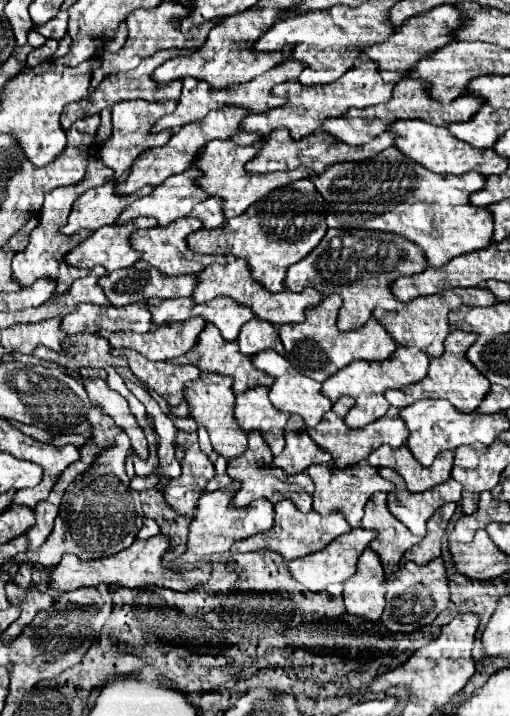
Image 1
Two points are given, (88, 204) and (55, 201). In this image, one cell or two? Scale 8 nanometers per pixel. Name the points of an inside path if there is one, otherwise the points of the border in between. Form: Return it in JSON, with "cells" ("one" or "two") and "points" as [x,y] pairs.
{"cells":"two","points":[[62,230],[68,223],[68,218],[75,201],[89,189],[107,184]]}

